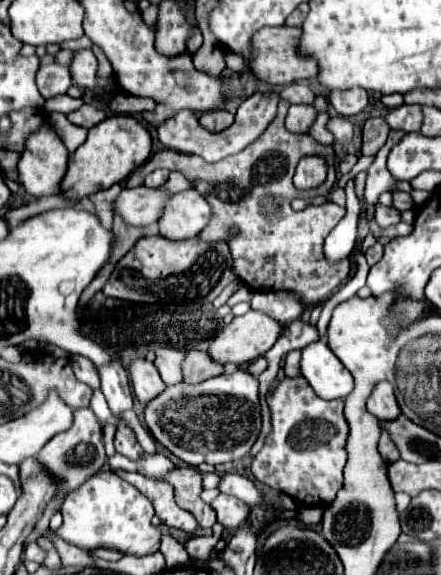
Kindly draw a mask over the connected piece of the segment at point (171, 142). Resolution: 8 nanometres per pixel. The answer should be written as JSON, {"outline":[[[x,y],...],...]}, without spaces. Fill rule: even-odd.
{"outline":[[[255,92],[239,106],[239,110],[235,114],[235,122],[229,128],[225,128],[223,132],[209,132],[207,128],[201,128],[197,114],[193,114],[191,110],[183,110],[183,112],[177,112],[175,116],[167,118],[165,122],[157,124],[157,138],[165,148],[185,152],[185,154],[197,154],[207,162],[217,162],[225,156],[241,152],[247,144],[251,144],[257,136],[261,136],[261,132],[267,128],[267,124],[277,114],[277,102],[279,102],[277,92],[265,92],[265,94]]]}

